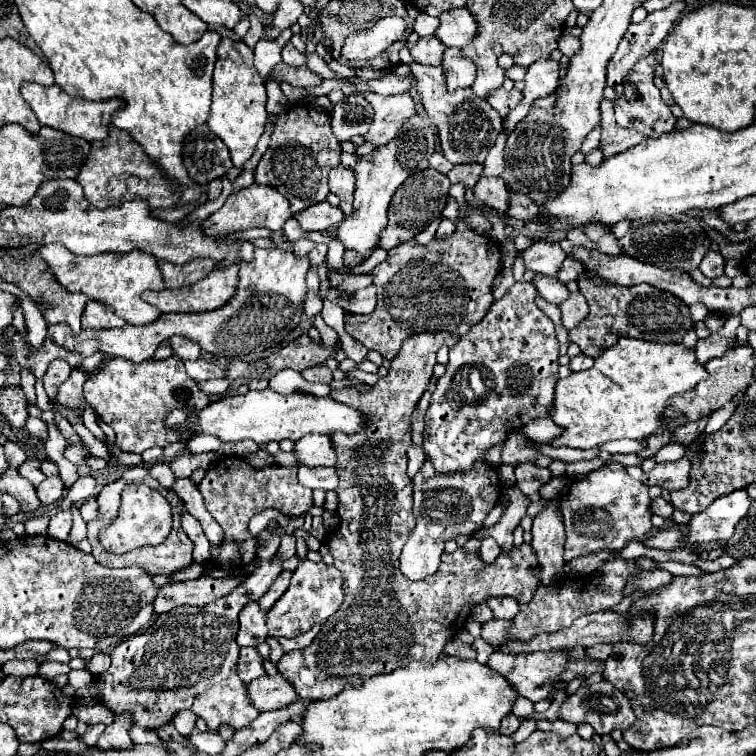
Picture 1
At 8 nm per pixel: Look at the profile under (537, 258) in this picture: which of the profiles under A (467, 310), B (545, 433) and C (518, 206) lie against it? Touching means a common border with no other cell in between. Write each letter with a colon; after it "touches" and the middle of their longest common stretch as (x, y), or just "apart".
A: apart
B: apart
C: apart

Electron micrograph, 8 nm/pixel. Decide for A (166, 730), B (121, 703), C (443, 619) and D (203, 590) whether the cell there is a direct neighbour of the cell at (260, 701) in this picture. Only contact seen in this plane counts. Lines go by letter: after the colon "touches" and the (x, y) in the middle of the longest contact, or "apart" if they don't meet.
A: apart
B: touches (249, 699)
C: touches (290, 684)
D: apart

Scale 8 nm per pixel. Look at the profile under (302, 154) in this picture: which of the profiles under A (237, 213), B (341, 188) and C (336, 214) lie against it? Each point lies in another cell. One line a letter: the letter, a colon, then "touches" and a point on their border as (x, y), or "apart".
A: touches (280, 193)
B: touches (327, 177)
C: touches (310, 206)

